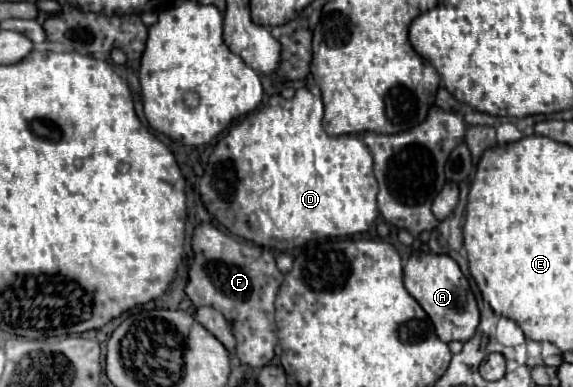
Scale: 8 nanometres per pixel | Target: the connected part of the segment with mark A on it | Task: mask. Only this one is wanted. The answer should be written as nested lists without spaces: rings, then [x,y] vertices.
[[[414,253],[404,267],[404,287],[428,313],[442,341],[464,343],[474,337],[480,321],[480,311],[468,279],[462,275],[458,263],[450,255]]]

